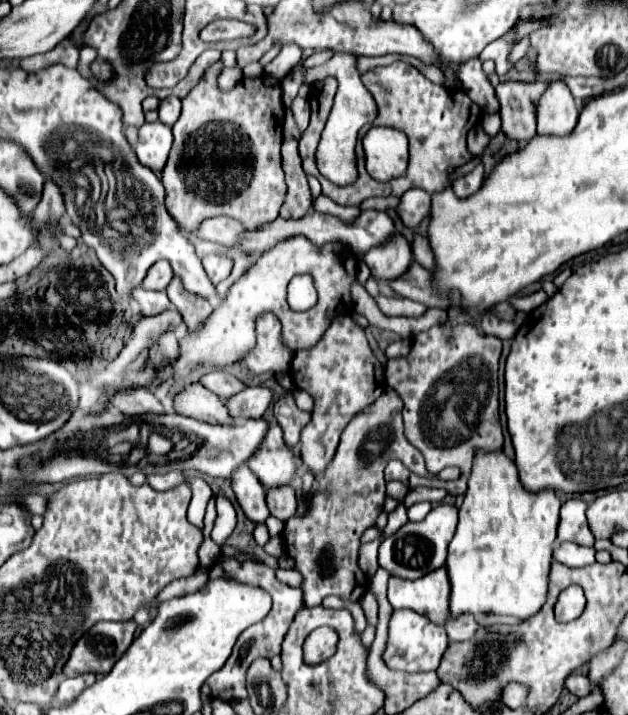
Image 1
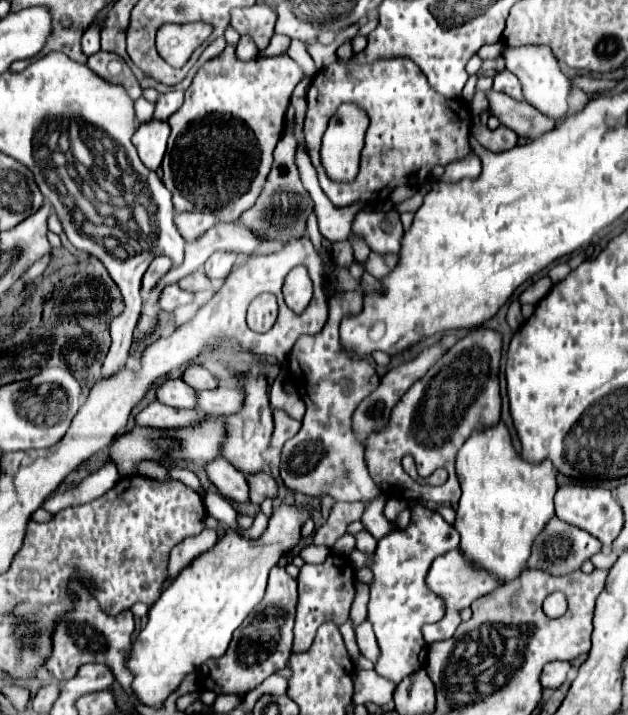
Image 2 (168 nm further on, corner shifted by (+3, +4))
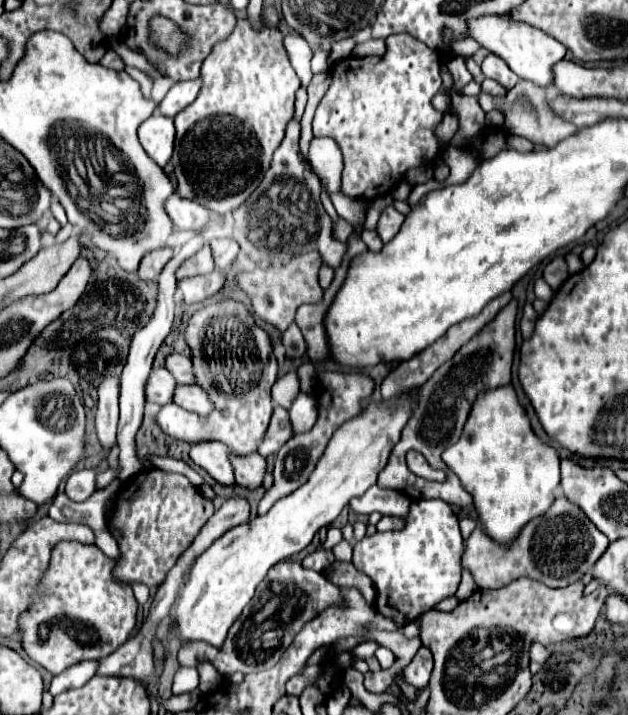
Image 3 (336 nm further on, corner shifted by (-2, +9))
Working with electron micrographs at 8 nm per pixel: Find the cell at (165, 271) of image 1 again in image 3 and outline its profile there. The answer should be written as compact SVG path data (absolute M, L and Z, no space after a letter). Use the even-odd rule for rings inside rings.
M166 247L154 249L154 251L146 253L146 257L142 257L140 267L138 267L138 275L140 275L144 281L154 281L154 279L162 273L164 265L166 265L170 259L172 259L172 251L170 251L170 249L166 249Z

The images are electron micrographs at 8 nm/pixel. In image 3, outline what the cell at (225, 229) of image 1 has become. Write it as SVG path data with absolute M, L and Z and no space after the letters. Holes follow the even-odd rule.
M172 193L170 199L164 205L170 221L174 223L174 229L178 231L198 231L206 225L210 211L202 205L180 197L178 193Z

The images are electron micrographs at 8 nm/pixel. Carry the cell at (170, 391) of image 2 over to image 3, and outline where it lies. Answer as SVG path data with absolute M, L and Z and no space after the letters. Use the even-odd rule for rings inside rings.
M152 369L148 381L146 381L146 401L156 405L166 405L172 401L176 383L174 377L166 369Z

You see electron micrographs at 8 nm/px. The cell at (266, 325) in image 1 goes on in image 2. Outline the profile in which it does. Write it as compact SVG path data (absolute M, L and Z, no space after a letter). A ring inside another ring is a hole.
M273 294L257 296L247 310L247 324L255 332L267 332L277 320L277 300Z

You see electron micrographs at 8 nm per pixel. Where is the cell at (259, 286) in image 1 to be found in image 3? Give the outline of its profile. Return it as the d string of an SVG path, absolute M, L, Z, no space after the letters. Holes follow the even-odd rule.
M318 251L304 253L300 257L294 257L282 267L270 267L266 269L254 269L248 273L238 275L238 287L244 289L252 301L256 317L276 325L280 331L286 331L286 327L294 321L296 309L302 303L318 303L322 299L322 289L318 285L318 269L322 265L322 259Z

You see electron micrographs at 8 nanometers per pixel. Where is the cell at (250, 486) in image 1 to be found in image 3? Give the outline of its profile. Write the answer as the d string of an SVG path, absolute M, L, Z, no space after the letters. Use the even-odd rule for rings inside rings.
M202 441L198 445L190 445L190 459L222 485L234 485L234 471L228 455L228 447L218 441Z

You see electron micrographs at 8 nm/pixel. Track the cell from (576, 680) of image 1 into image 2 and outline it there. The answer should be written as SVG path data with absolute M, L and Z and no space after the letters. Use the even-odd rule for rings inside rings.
M551 662L541 672L541 684L545 688L559 688L567 680L567 674L571 670L569 662Z

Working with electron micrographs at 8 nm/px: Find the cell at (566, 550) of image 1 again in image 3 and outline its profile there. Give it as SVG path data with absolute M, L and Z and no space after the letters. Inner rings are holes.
M564 495L554 499L554 505L534 521L522 527L522 533L514 539L514 545L498 545L490 541L482 527L476 527L466 541L462 567L470 569L476 583L482 589L498 589L518 577L536 579L548 587L568 587L578 581L608 549L608 539L594 523Z

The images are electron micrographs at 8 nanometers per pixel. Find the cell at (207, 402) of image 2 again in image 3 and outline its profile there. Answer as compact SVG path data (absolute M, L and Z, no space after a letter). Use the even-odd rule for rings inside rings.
M178 385L178 389L174 391L174 403L198 415L208 415L212 411L212 403L206 391L200 389L198 385Z

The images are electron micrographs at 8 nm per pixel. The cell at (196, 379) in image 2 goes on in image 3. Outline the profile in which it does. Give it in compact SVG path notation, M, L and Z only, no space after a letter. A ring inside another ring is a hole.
M170 353L164 361L164 367L174 375L178 385L192 385L194 373L192 373L192 361L186 357L186 353Z

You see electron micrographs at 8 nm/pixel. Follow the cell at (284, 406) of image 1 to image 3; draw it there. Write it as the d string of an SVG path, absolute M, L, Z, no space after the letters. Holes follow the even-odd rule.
M274 407L272 421L268 425L268 431L262 437L262 443L258 445L258 453L262 453L262 457L276 453L292 435L294 433L292 433L292 425L288 419L288 411L282 407Z

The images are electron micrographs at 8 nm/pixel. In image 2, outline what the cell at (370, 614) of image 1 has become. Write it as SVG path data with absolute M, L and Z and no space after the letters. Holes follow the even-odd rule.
M363 620L359 624L359 628L355 628L355 634L357 634L357 644L359 644L359 650L363 656L367 656L371 662L377 660L377 640L375 640L375 634L373 634L373 624L369 620Z

